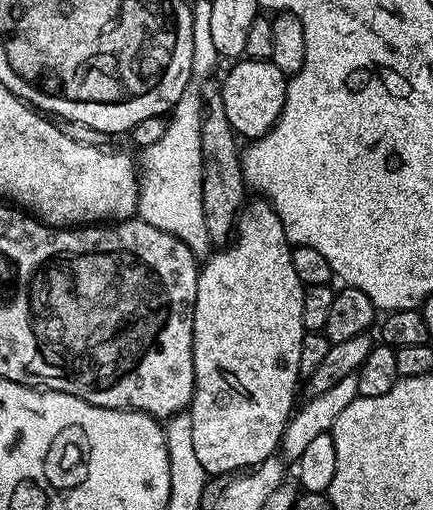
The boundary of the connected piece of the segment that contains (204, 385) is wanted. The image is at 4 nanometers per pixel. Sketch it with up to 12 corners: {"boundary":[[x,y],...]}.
{"boundary":[[250,200],[200,266],[192,444],[209,475],[278,452],[306,286]]}

